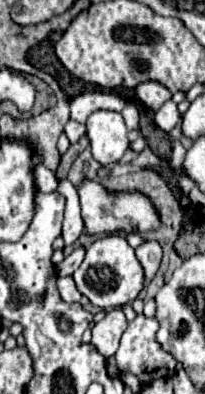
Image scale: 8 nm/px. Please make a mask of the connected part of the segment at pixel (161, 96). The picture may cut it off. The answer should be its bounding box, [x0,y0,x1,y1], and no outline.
[135,82,171,110]

